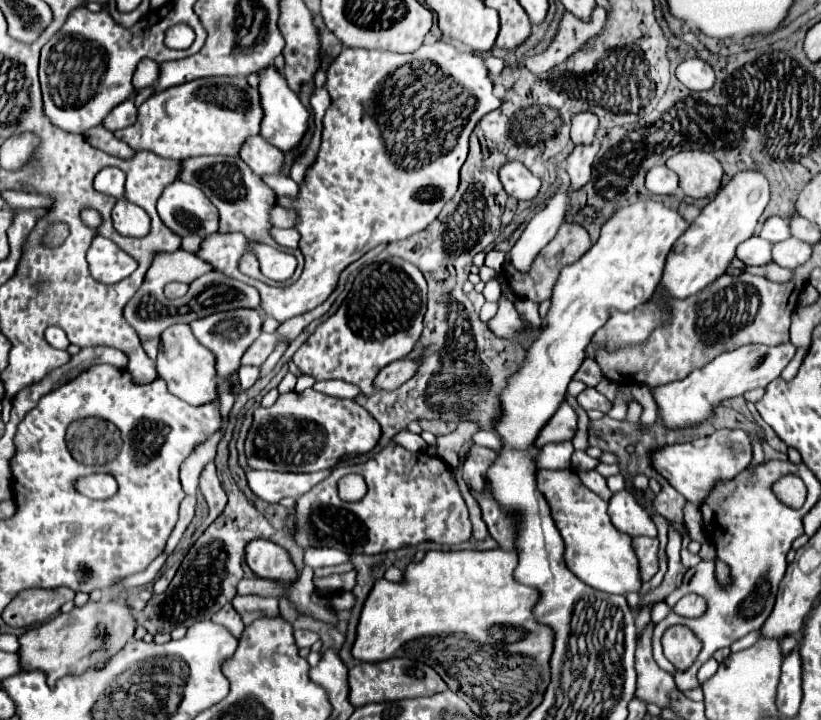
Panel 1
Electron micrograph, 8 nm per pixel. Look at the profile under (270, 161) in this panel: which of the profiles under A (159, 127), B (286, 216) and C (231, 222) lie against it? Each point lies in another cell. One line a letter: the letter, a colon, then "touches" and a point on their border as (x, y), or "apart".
A: touches (245, 141)
B: apart
C: touches (249, 167)

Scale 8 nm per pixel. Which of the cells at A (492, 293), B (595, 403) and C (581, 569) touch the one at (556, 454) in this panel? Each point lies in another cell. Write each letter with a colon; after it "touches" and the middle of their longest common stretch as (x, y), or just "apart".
A: apart
B: apart
C: touches (554, 468)

